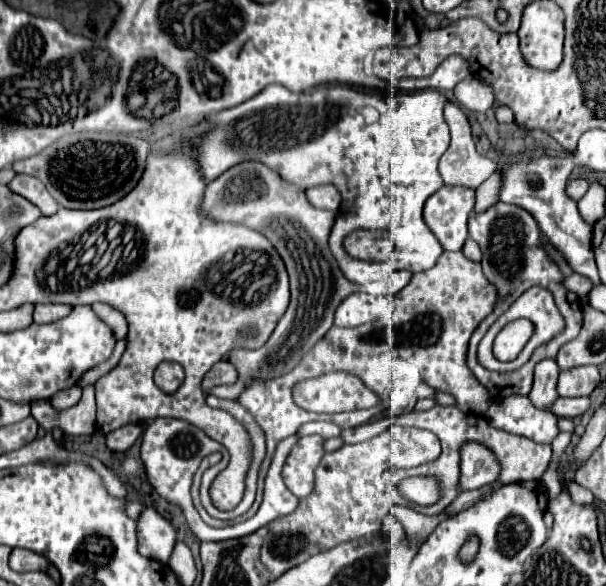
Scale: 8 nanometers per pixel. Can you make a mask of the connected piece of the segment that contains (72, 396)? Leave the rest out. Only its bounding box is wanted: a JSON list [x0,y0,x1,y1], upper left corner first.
[51,385,81,409]

